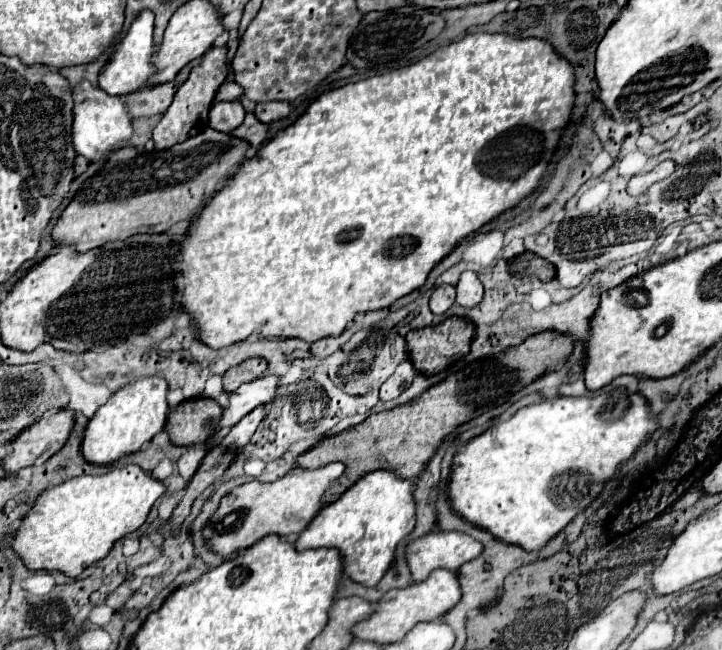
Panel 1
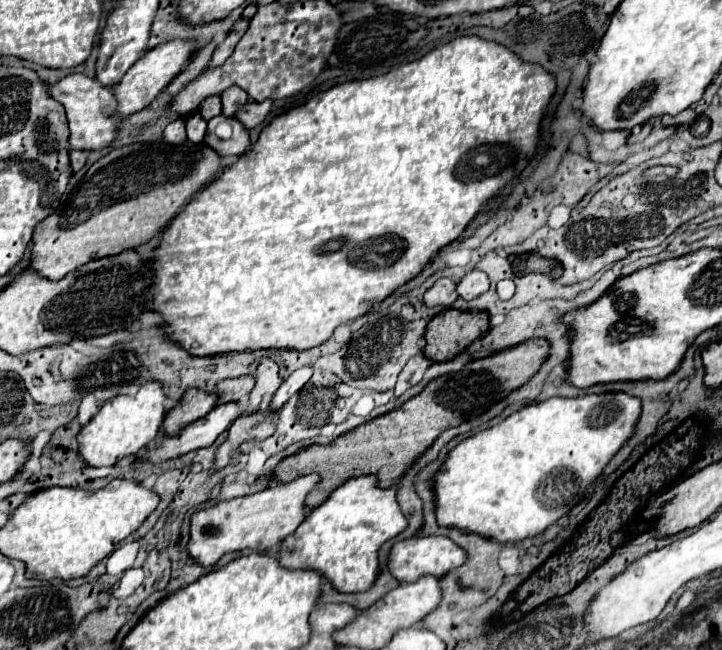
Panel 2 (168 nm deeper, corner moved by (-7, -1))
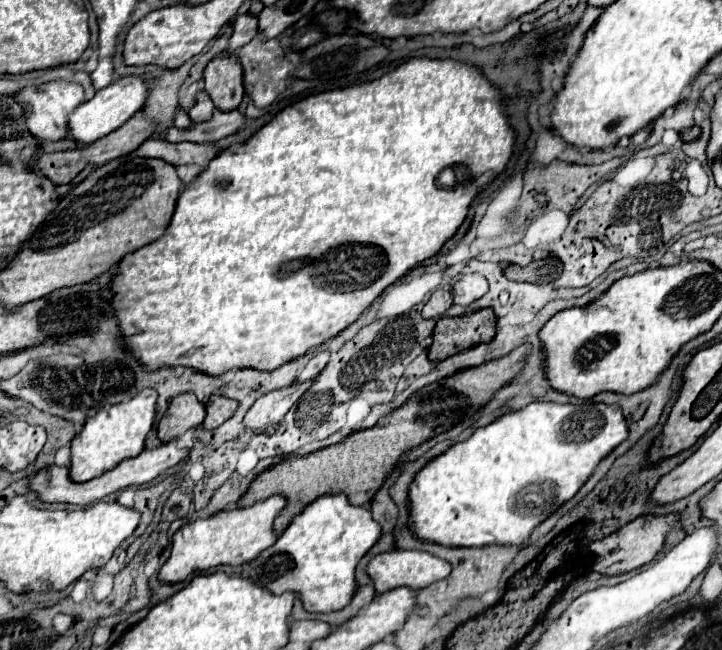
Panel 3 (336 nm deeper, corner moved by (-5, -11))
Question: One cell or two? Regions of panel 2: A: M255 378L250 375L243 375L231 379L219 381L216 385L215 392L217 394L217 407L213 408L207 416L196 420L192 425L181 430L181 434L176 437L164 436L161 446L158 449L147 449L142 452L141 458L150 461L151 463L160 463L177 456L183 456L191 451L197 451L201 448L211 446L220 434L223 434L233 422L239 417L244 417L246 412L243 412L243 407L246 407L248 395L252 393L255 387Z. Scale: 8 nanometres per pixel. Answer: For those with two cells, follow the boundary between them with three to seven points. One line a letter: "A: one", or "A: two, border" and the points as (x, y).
A: two, border (244, 402), (241, 400), (229, 400), (217, 405)

